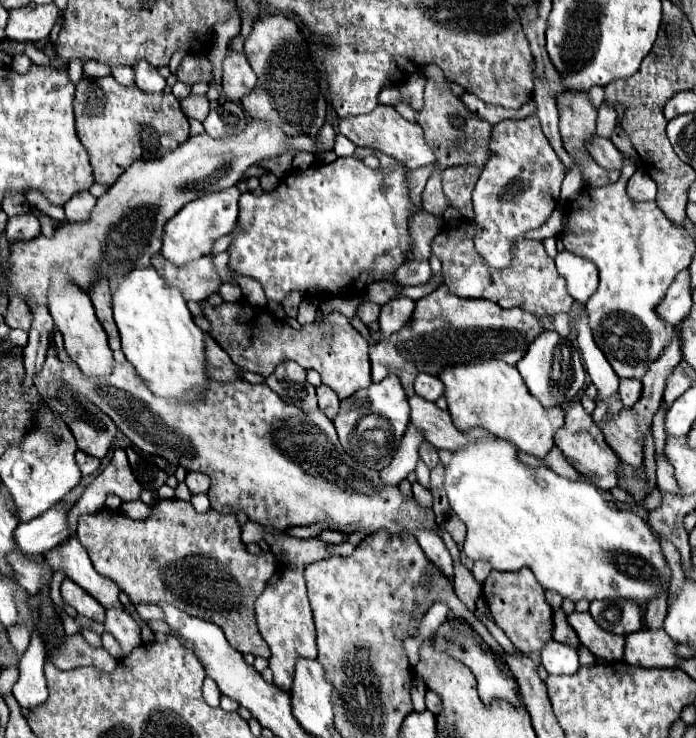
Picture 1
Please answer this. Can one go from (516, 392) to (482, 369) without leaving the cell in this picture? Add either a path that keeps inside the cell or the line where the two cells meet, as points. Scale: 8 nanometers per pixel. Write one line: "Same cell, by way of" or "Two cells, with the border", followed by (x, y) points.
Same cell, by way of (501, 378)

